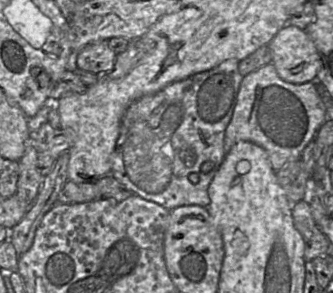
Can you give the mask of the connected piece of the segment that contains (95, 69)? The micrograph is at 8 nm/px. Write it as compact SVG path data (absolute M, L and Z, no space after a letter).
M108 41L92 43L77 54L77 69L103 76L115 65L117 55L109 47Z

